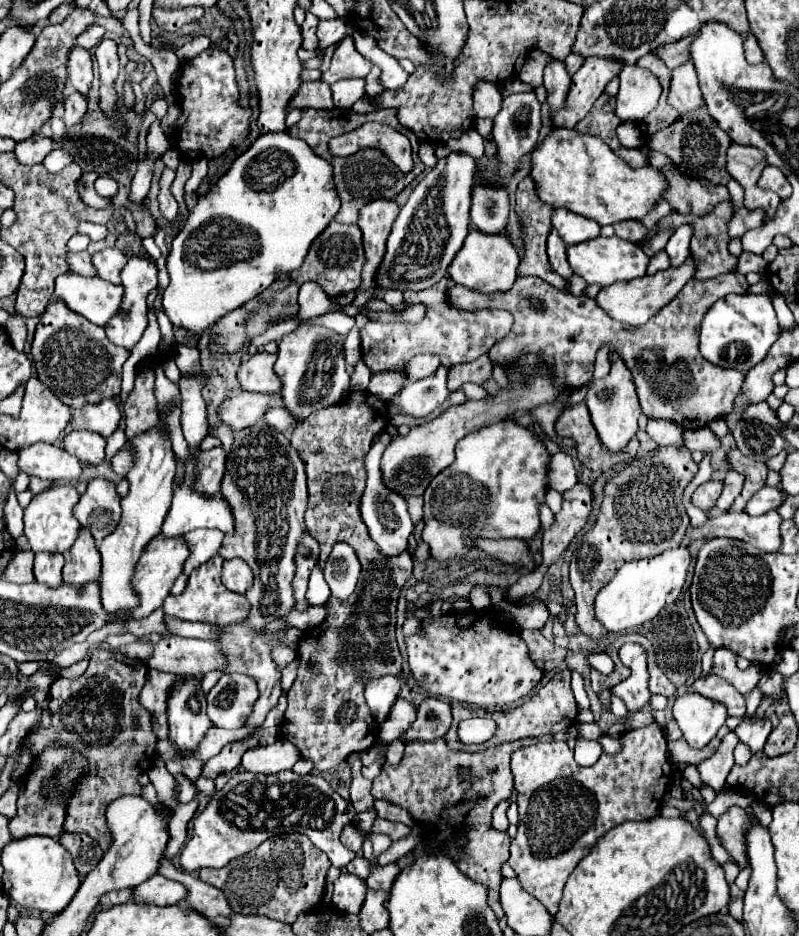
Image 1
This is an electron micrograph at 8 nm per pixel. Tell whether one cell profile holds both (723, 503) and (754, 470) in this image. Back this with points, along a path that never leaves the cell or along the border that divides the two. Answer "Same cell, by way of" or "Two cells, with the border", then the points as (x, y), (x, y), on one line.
Two cells, with the border (729, 510), (734, 500), (741, 494), (745, 484), (745, 476), (742, 476), (741, 472), (730, 470)

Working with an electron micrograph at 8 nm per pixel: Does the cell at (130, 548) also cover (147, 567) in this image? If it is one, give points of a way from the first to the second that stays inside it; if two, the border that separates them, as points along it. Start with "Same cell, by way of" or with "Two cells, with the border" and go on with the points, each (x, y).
Two cells, with the border (129, 615), (130, 610), (136, 609), (136, 606), (140, 604), (140, 597), (132, 584), (135, 567), (149, 541), (152, 541), (153, 537), (160, 534)

